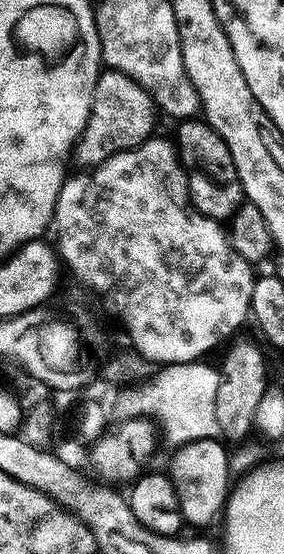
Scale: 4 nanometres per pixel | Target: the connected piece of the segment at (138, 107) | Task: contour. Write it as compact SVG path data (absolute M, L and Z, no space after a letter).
M111 69L101 70L90 105L90 117L74 148L76 163L80 166L77 168L95 169L111 155L139 147L153 134L156 119L158 112L152 100L131 79Z

